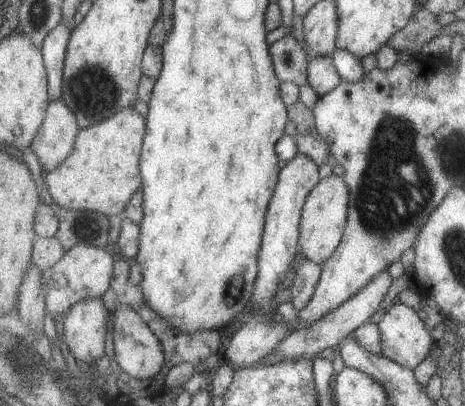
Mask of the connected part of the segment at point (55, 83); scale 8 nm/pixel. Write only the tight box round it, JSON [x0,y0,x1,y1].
[43,21,73,103]

